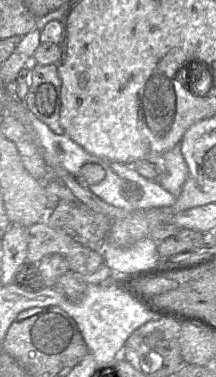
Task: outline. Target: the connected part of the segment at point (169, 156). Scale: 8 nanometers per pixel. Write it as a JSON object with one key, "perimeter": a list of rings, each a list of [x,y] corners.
{"perimeter":[[[180,142],[171,150],[147,160],[159,168],[158,183],[176,198],[179,197],[188,178],[188,167],[181,152]]]}

